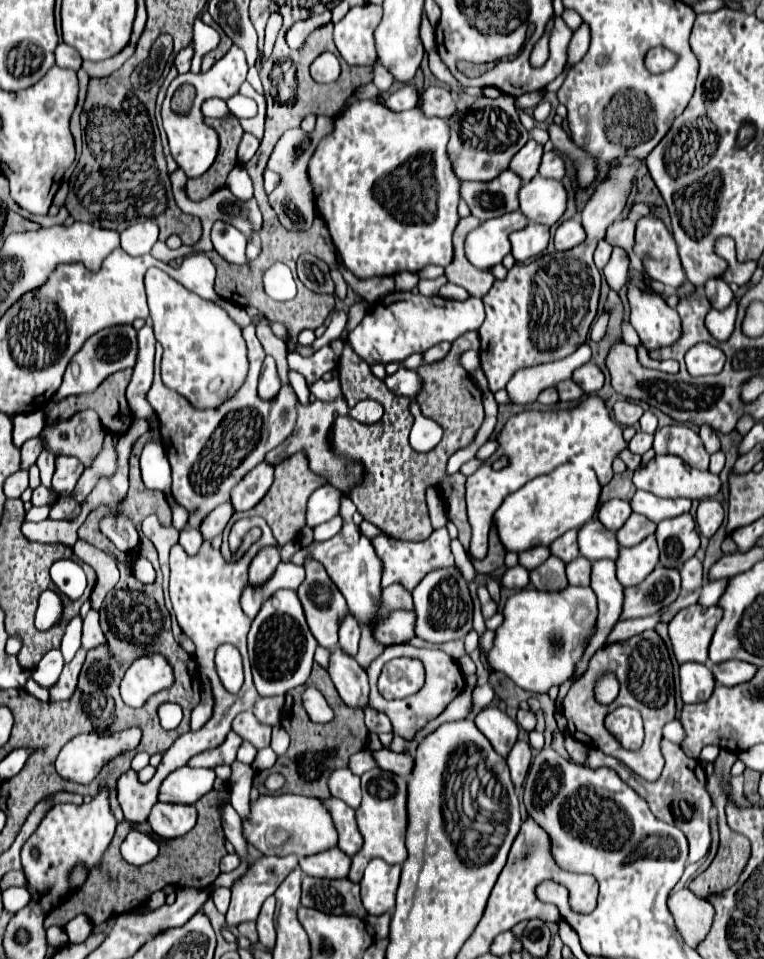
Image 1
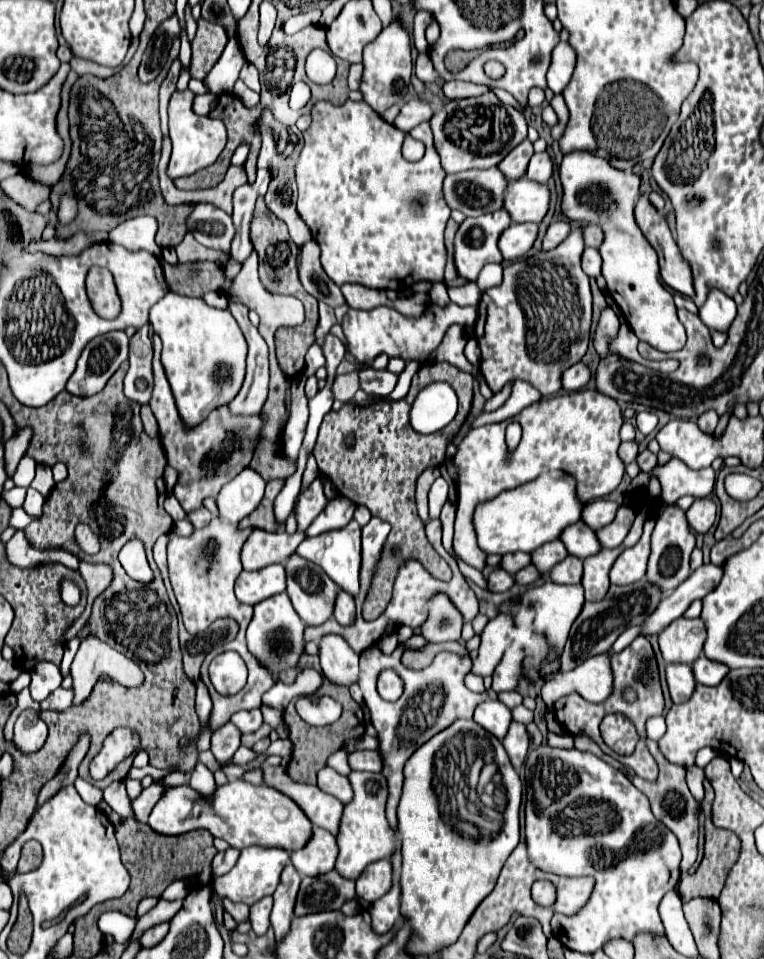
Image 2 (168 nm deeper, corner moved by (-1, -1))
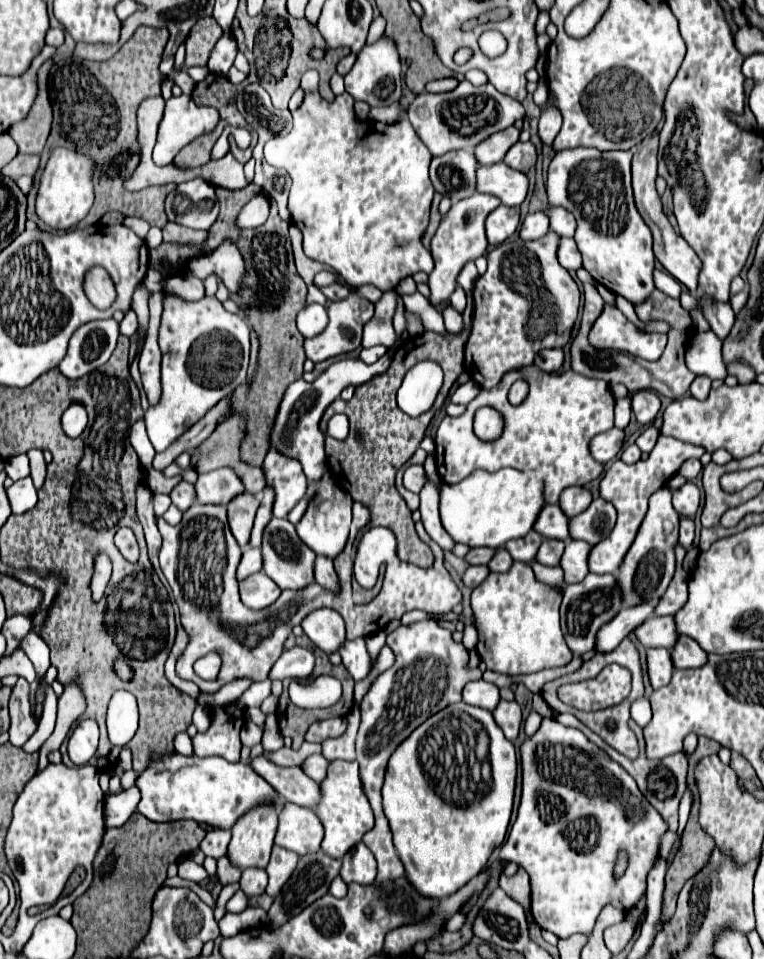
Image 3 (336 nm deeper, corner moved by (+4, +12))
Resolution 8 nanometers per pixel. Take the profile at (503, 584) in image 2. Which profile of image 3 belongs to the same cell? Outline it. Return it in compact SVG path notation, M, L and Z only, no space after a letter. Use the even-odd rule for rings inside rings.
M469 566L467 572L463 574L463 582L465 586L477 588L487 576L489 576L489 566Z

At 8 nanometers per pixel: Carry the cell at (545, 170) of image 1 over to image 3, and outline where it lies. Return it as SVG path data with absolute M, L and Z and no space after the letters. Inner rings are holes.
M517 142L503 162L519 172L529 172L537 162L537 148L533 146L533 142Z

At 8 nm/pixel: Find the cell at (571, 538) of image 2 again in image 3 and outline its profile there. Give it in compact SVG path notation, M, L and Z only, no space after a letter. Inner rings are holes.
M547 504L545 510L541 510L539 518L537 518L537 526L533 526L539 534L543 534L545 538L555 538L555 540L563 540L569 542L571 534L569 534L569 518L565 516L565 512L559 506Z

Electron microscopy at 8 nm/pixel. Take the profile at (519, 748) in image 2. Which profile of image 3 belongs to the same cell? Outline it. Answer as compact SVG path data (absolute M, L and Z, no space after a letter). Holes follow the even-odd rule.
M501 700L499 706L493 710L493 718L497 722L497 726L503 730L505 738L515 742L517 736L519 736L519 728L521 728L521 708L517 702L507 702L507 700Z

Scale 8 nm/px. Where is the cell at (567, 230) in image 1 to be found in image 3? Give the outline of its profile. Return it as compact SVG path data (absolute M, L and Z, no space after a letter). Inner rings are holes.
M533 212L525 218L519 236L523 240L539 240L549 232L549 216L545 212Z

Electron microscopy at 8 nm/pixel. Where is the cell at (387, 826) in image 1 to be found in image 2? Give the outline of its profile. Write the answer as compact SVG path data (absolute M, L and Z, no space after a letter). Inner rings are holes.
M352 771L348 775L354 797L350 803L344 805L340 827L338 827L338 859L334 869L346 877L356 879L364 867L378 859L388 859L394 853L394 847L398 847L398 833L390 831L390 825L384 815L386 807L386 779L382 773L364 773L364 771Z

